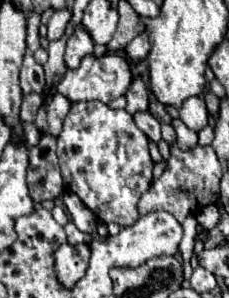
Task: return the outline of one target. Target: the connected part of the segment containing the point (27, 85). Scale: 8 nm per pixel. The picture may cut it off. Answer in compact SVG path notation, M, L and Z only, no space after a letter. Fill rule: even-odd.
M28 51L24 55L24 63L20 69L20 85L24 95L26 93L42 93L42 83L44 83L44 75L42 75L42 65L38 65L32 57L32 51Z

